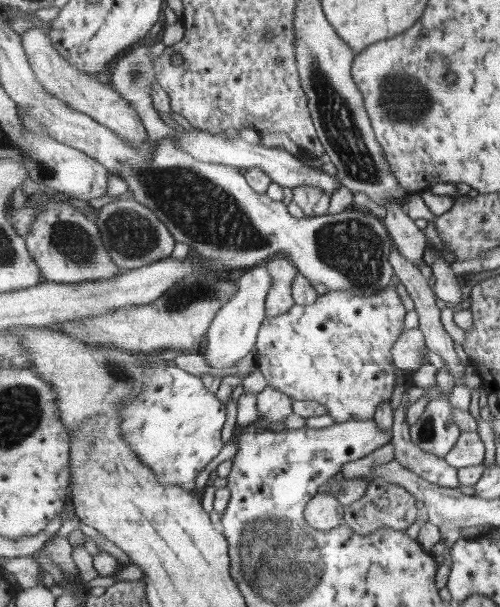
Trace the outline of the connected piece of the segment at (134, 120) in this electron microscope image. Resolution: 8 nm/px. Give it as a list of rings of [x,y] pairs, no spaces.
[[[30,27],[23,34],[23,47],[29,56],[33,70],[43,87],[70,107],[90,115],[102,125],[112,128],[133,146],[141,146],[148,139],[144,122],[131,103],[122,97],[111,85],[100,83],[96,76],[80,71],[52,47],[50,34],[40,27]]]

